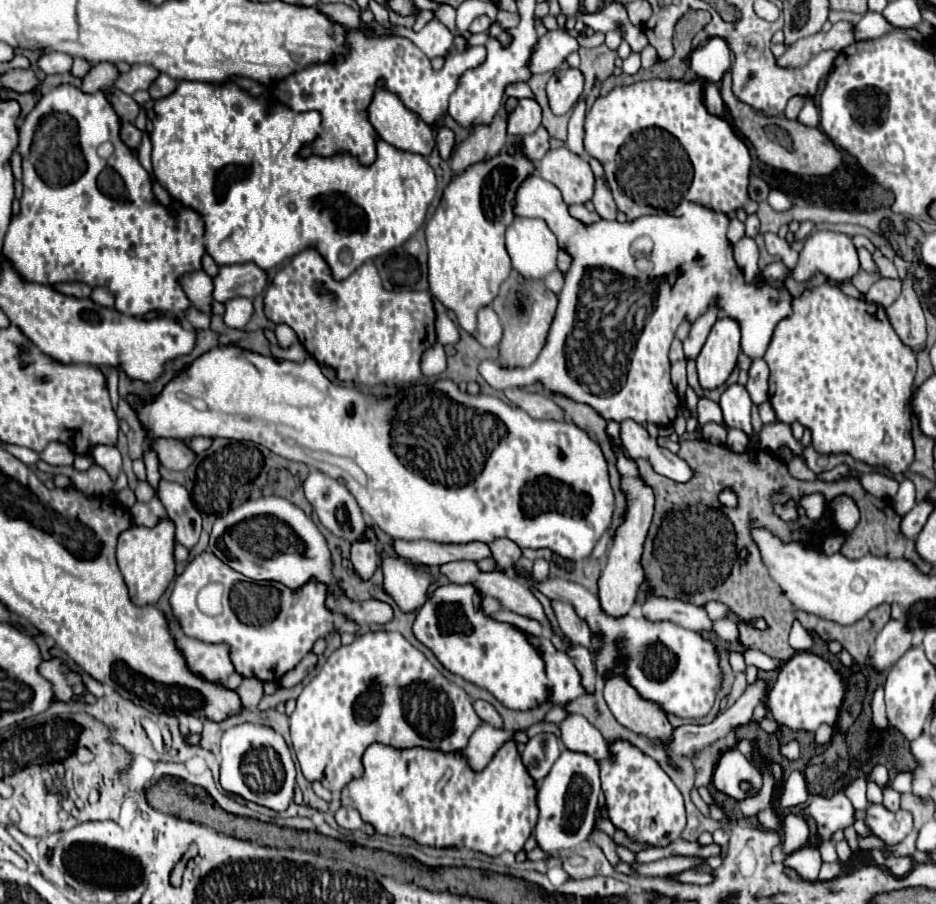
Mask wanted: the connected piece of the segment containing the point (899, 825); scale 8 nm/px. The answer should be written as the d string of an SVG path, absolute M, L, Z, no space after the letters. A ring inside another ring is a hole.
M870 804L866 810L866 824L886 846L896 846L910 834L912 814L906 810L890 812L882 804Z

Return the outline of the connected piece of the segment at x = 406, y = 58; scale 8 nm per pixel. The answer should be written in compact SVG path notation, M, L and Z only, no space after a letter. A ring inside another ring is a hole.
M346 30L346 48L348 52L344 56L324 64L310 64L282 80L276 80L268 88L272 104L284 104L294 112L316 110L322 116L318 136L300 150L302 158L312 154L328 158L346 152L358 158L362 166L370 166L376 160L378 134L368 120L368 106L378 80L382 80L386 90L396 94L408 110L432 126L446 114L448 98L456 90L458 76L464 70L482 64L486 58L486 48L474 46L446 58L446 64L440 70L432 70L430 58L426 58L426 54L422 54L422 50L408 38L368 36L364 30Z

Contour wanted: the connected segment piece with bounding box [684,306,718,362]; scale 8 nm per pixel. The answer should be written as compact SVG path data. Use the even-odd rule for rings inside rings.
M712 306L706 314L702 314L702 316L692 324L688 338L684 340L684 360L686 360L686 362L688 362L688 360L696 360L696 356L700 354L700 350L702 350L706 338L708 338L708 332L710 332L712 324L716 322L716 318L718 318L718 312L716 312L716 308Z

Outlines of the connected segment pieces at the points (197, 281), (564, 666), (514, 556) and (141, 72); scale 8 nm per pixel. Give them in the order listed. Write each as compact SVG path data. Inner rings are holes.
M198 270L198 272L190 272L190 274L184 274L180 278L180 286L184 290L184 294L192 300L192 304L210 314L210 302L212 302L212 278L204 272L204 270Z
M526 632L526 638L542 654L542 660L546 662L546 680L550 686L548 702L566 706L574 698L582 696L584 688L580 684L580 674L568 658L568 654L556 650L546 636L532 636Z
M498 538L498 540L490 542L488 548L492 552L496 568L504 570L504 572L510 570L518 562L518 558L522 556L522 550L512 540L508 540L508 538Z
M134 64L126 74L120 74L116 80L116 88L120 88L126 94L134 94L136 90L148 90L150 82L158 78L158 70L148 64Z

